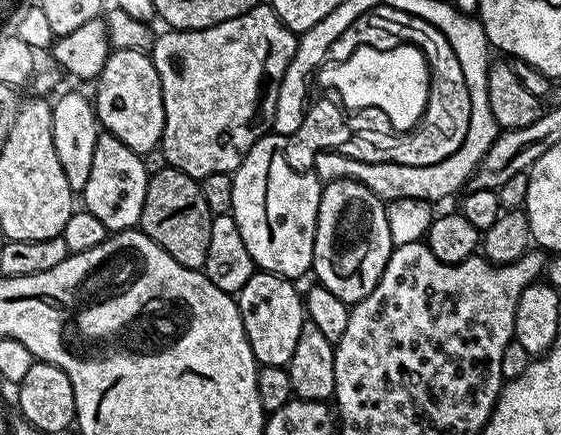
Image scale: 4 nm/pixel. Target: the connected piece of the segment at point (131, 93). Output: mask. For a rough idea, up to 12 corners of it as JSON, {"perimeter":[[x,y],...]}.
{"perimeter":[[116,47],[94,112],[140,154],[160,147],[161,78],[146,51]]}

